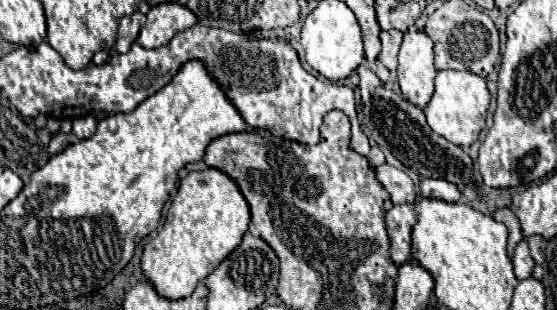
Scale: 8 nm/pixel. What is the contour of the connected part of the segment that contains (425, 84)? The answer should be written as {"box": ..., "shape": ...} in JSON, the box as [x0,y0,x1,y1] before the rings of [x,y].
{"box":[398,30,434,108],"shape":[[[422,30],[404,34],[398,52],[398,84],[402,94],[414,106],[424,108],[434,94],[434,42]]]}

